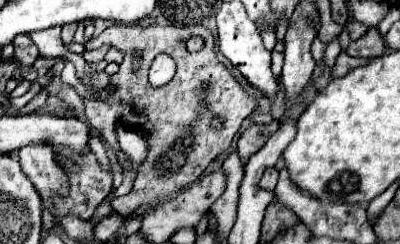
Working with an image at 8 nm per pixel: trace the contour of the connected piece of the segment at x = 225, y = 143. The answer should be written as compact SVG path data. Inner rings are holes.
M114 24L105 29L98 37L85 43L87 50L93 50L104 44L110 44L117 48L118 44L125 40L128 44L128 54L138 50L140 54L146 54L146 64L136 74L128 74L128 96L104 96L104 100L84 98L86 106L86 118L92 128L100 132L100 136L116 150L118 162L122 168L130 168L132 162L124 156L124 152L118 146L116 126L126 124L132 130L138 130L148 140L148 156L138 166L134 186L132 190L122 196L120 200L112 202L114 212L118 214L134 214L140 206L152 206L154 202L160 202L162 198L172 196L174 192L184 190L186 186L194 184L204 168L218 158L224 150L230 148L236 132L240 130L242 122L250 112L256 108L256 102L240 88L240 84L234 80L234 76L228 72L224 64L216 60L214 54L214 38L212 32L204 26L190 26L190 28L174 28L174 26L122 26ZM188 36L202 36L206 40L204 50L196 54L188 54L182 40ZM156 54L168 54L176 62L176 76L172 82L160 88L152 88L148 84L146 72L150 68L150 62ZM132 108L138 116L146 116L146 120L126 120L124 114ZM220 118L222 126L212 128L212 120Z

